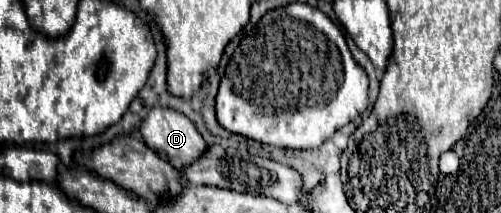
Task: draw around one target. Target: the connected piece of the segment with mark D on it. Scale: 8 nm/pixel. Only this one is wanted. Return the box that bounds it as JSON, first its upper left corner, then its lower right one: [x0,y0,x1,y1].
[139,106,205,170]

